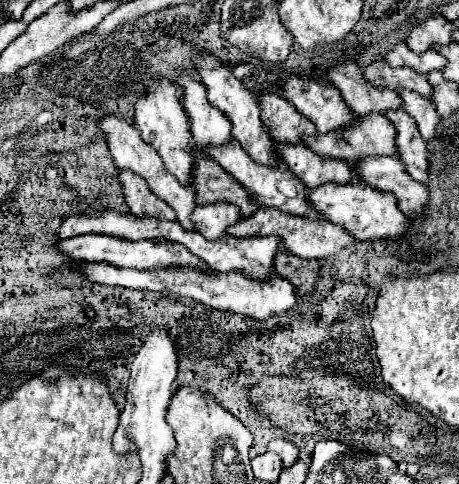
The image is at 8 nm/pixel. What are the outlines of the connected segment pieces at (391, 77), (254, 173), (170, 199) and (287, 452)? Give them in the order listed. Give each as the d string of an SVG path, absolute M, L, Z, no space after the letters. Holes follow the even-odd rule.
M374 61L364 69L364 77L378 89L392 89L392 91L410 89L424 97L432 97L432 85L428 83L428 77L416 73L410 67L394 69L386 61Z
M232 141L232 143L224 145L224 147L210 149L210 157L214 157L214 159L216 159L228 173L232 173L236 179L240 179L240 183L256 197L256 201L258 201L260 205L264 205L264 207L276 207L276 209L280 209L280 211L284 211L284 213L298 215L298 217L302 217L302 215L306 215L308 211L312 211L312 207L308 207L308 197L306 197L304 185L302 185L300 181L296 183L296 190L290 181L289 183L287 180L280 181L282 177L290 175L290 171L284 171L284 169L282 169L282 171L280 171L280 169L276 171L274 167L262 167L262 165L258 165L256 161L250 159L250 155L240 147L238 141ZM296 191L298 191L298 197L296 197L296 199L288 199L293 198L296 195Z
M114 115L102 119L100 127L102 127L102 131L106 133L106 143L108 143L108 149L110 149L112 157L114 157L114 163L116 163L120 169L128 169L128 171L132 171L132 173L136 173L136 175L140 175L140 177L144 177L146 183L148 183L148 187L150 187L162 201L166 201L166 203L176 211L178 223L180 223L186 231L196 231L196 229L192 229L192 221L190 221L190 215L192 215L192 211L194 211L194 207L196 207L194 191L188 189L188 187L182 187L180 183L176 183L176 179L172 179L172 175L168 175L168 171L166 171L166 167L164 167L160 155L156 153L154 147L148 147L148 143L142 141L140 131L138 131L134 125L126 123L122 117L114 117Z
M274 439L274 441L268 445L268 451L278 453L284 467L292 467L292 465L298 461L298 457L300 457L298 447L294 447L294 445L292 445L290 441L286 441L286 439Z

